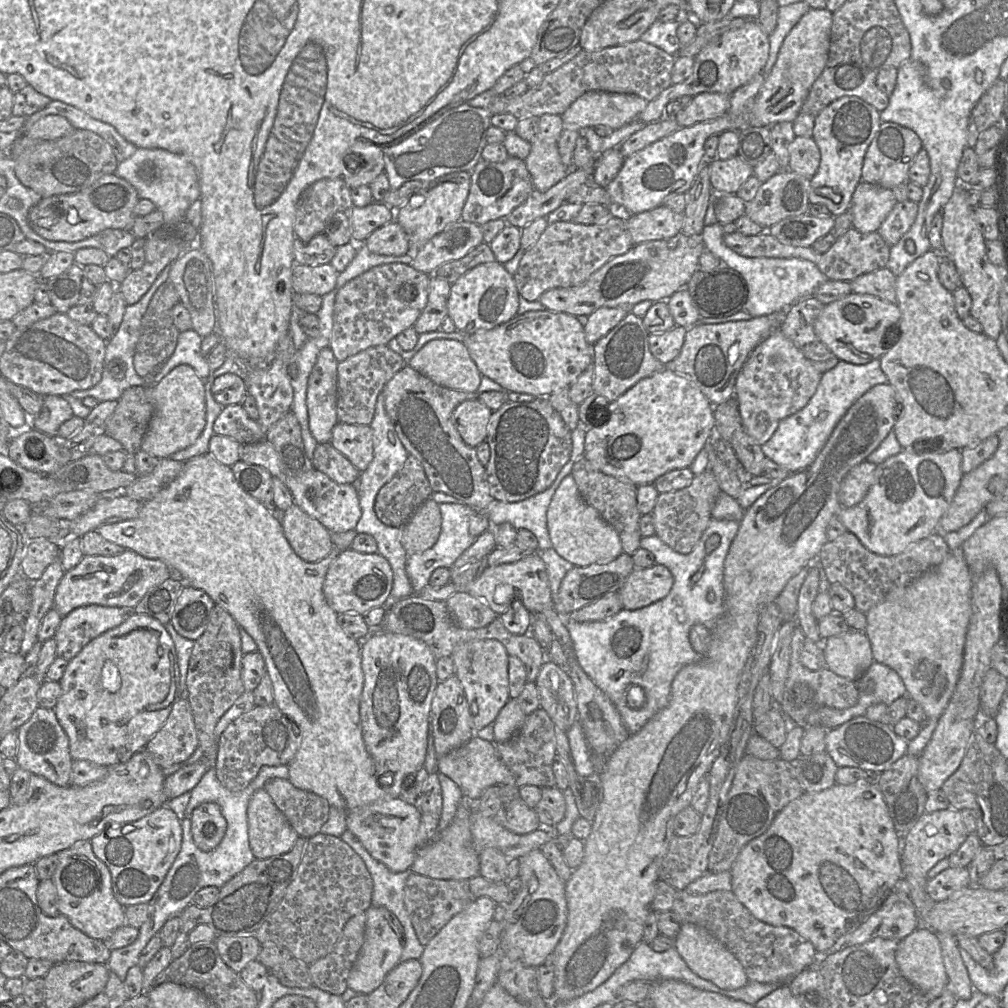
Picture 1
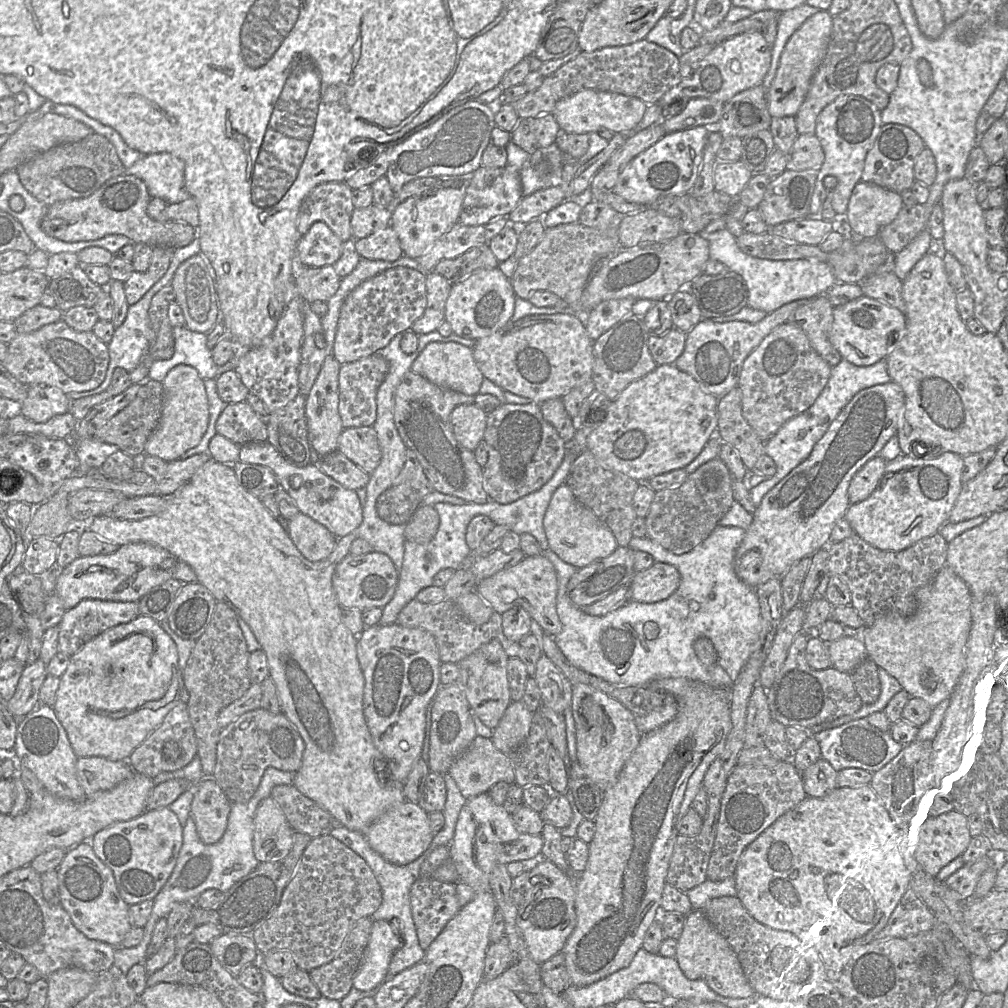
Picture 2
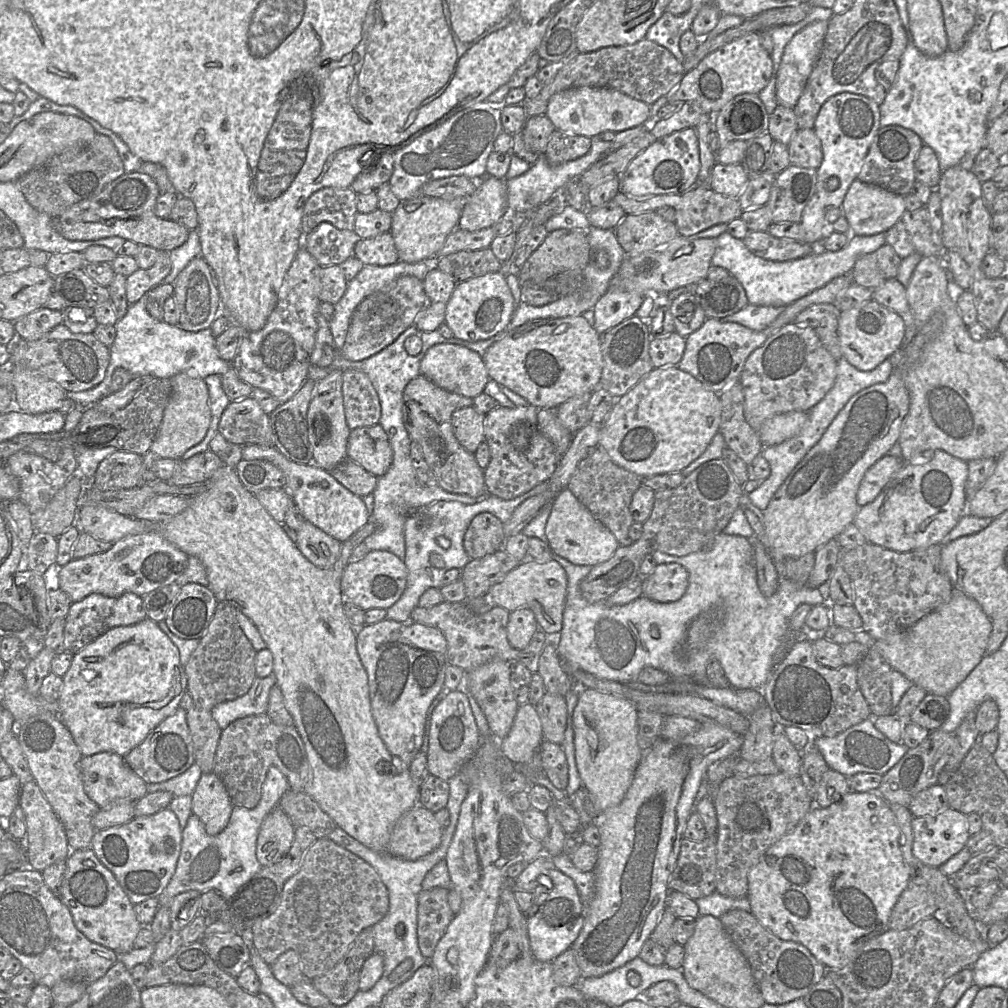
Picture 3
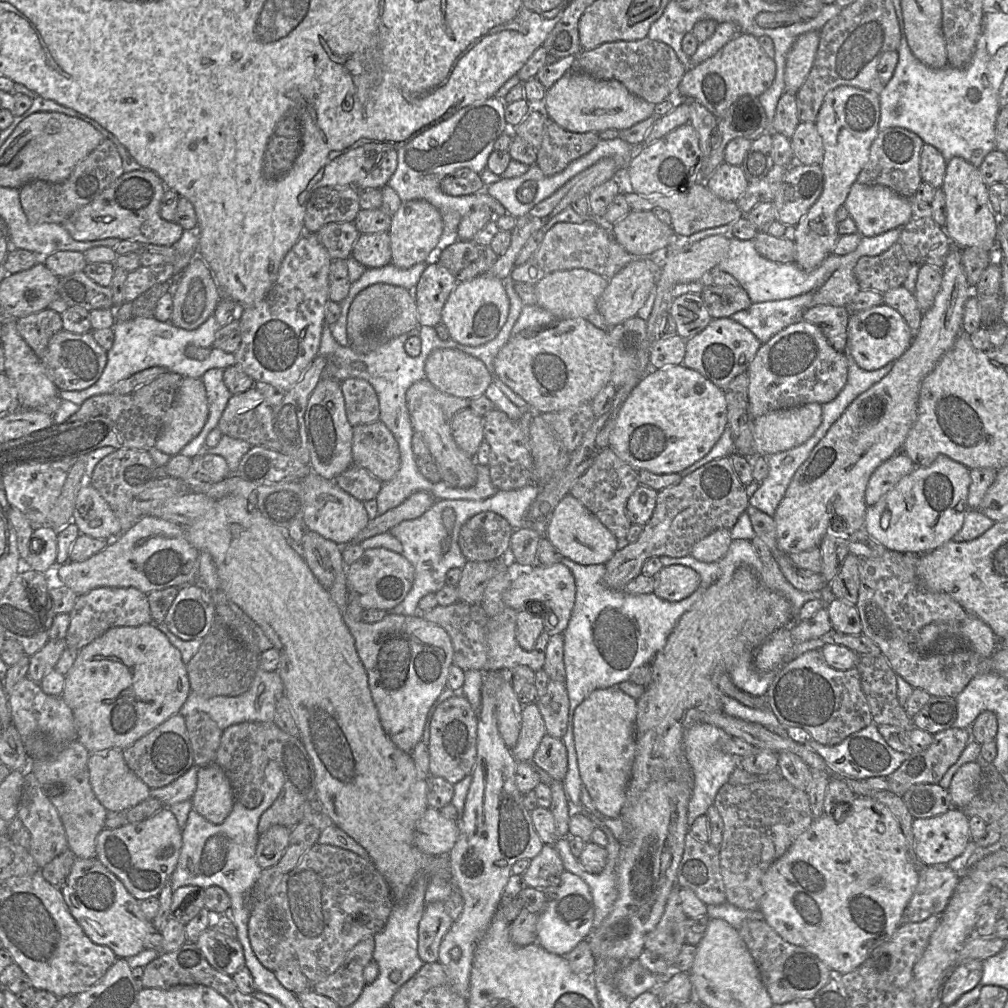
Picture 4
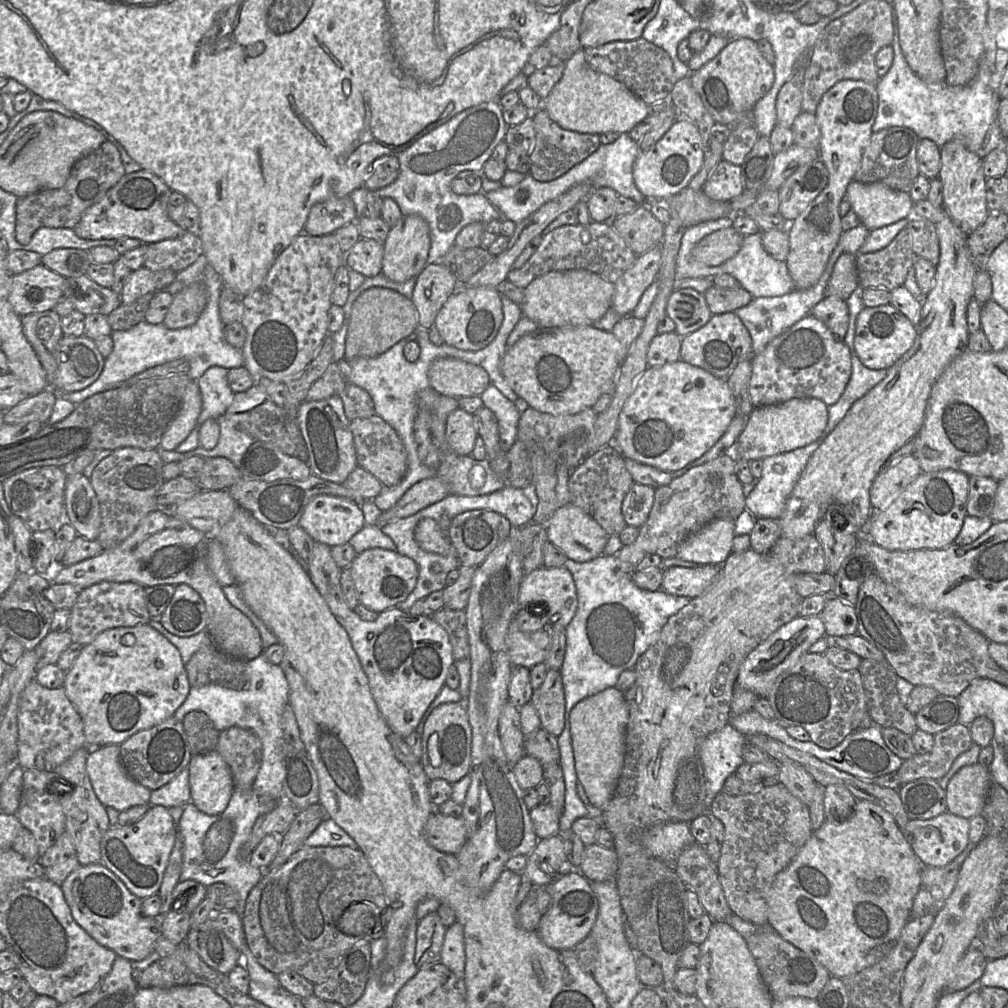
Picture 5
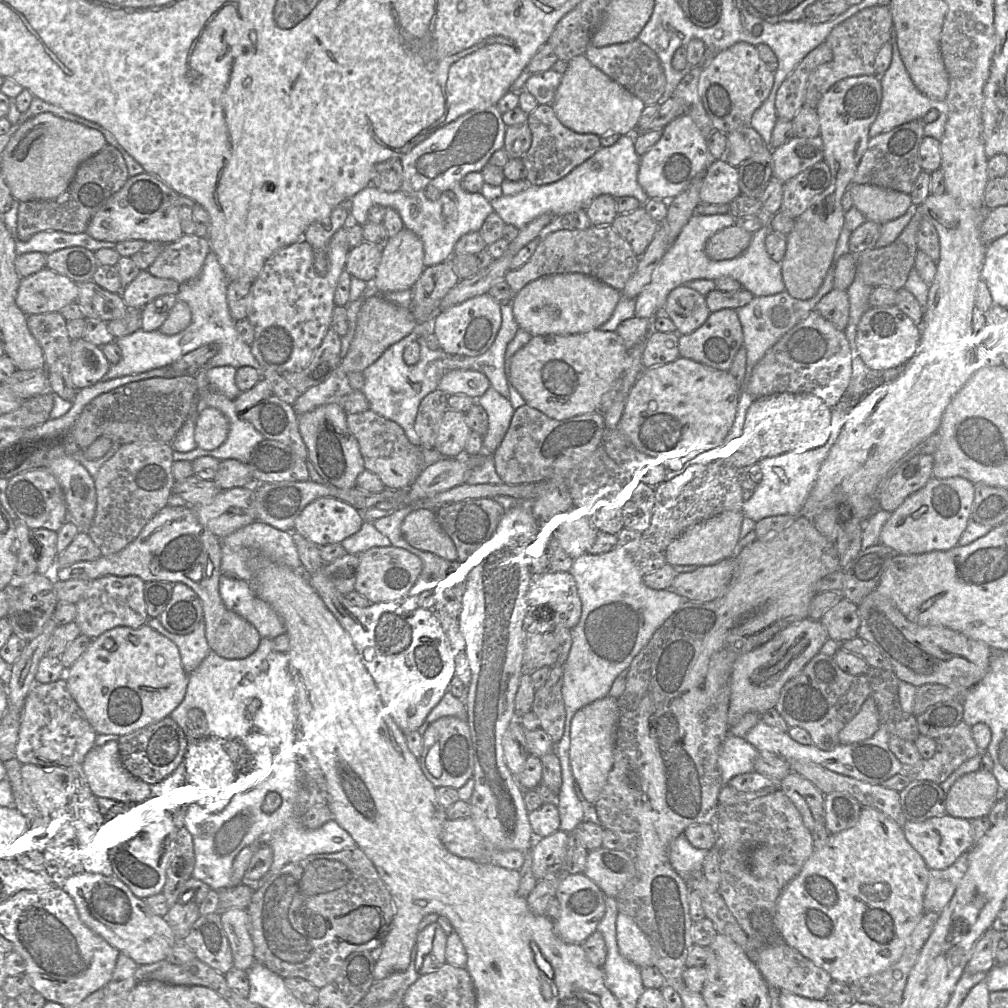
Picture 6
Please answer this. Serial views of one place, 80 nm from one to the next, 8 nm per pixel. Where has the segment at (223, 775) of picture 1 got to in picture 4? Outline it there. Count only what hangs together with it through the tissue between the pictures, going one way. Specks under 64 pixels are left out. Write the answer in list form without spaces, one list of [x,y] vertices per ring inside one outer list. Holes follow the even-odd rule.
[[[242,722],[222,731],[215,763],[229,779],[235,801],[248,809],[258,807],[263,799],[264,772],[270,761],[275,761],[280,766],[284,784],[275,802],[260,817],[259,835],[274,825],[293,828],[300,822],[302,806],[316,799],[315,770],[312,760],[300,737],[285,733],[274,722]]]

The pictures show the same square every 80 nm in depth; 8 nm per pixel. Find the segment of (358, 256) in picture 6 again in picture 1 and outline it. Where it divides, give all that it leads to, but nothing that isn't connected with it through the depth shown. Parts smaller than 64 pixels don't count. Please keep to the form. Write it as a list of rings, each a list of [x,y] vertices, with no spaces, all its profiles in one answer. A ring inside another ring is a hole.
[[[395,219],[373,231],[364,244],[372,253],[387,256],[402,256],[410,250],[408,236]]]

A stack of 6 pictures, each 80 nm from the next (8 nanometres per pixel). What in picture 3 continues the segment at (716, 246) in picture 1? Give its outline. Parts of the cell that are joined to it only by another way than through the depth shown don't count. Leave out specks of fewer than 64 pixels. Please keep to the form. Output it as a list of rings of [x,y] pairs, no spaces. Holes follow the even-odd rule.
[[[718,224],[687,237],[717,238],[717,248],[712,257],[712,266],[726,269],[743,286],[748,305],[739,312],[717,319],[722,322],[737,323],[754,331],[768,327],[782,312],[783,308],[825,286],[833,279],[850,275],[856,260],[872,253],[886,244],[885,233],[871,236],[851,235],[848,244],[839,251],[815,250],[814,253],[788,261],[770,261],[754,255],[741,239],[727,232],[727,224]]]

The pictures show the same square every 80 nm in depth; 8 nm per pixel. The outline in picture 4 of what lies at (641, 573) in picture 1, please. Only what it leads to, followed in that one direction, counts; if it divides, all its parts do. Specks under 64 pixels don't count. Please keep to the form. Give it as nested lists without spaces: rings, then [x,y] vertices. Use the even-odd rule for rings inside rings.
[[[683,565],[662,567],[653,577],[655,578],[653,593],[670,602],[687,598],[700,585],[700,575],[692,568]]]

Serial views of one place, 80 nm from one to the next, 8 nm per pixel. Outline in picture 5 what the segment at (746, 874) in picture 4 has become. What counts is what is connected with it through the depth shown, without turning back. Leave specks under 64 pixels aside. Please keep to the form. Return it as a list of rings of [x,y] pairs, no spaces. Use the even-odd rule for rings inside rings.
[[[778,782],[773,786],[765,787],[761,791],[753,794],[732,796],[723,792],[719,792],[710,806],[709,814],[710,816],[719,819],[724,826],[724,839],[720,850],[719,860],[717,862],[717,871],[724,897],[729,908],[735,915],[739,916],[743,920],[749,921],[757,926],[768,926],[768,893],[770,886],[774,881],[776,875],[796,857],[798,852],[802,849],[812,834],[811,819],[808,806],[802,803],[793,794],[791,794],[783,784]]]

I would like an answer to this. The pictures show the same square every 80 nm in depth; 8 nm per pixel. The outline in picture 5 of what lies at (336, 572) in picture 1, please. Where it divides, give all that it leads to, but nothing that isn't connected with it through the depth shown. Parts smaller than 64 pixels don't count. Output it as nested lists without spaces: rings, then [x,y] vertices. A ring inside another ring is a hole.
[[[371,548],[357,554],[348,568],[359,603],[377,613],[403,602],[413,591],[418,578],[418,567],[411,558],[382,548]]]

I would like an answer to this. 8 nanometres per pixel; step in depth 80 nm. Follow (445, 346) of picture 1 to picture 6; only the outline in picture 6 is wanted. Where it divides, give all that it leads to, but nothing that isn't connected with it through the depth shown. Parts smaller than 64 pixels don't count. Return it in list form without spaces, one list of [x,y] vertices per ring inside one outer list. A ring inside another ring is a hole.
[[[457,369],[443,375],[438,390],[447,395],[466,395],[477,400],[490,386],[489,379],[483,373]]]

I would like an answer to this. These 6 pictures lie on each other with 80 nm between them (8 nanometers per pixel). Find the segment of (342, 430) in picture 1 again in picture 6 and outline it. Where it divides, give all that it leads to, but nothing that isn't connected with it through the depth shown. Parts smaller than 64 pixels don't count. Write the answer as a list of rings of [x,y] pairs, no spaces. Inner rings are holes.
[[[372,410],[348,414],[346,422],[358,442],[365,469],[377,475],[386,489],[407,491],[424,469],[422,448],[413,445],[396,422]]]

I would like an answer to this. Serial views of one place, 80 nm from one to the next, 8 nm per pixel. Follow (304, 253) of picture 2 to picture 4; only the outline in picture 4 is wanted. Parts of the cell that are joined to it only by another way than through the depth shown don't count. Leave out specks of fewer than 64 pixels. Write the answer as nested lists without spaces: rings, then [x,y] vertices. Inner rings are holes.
[[[354,222],[327,223],[318,232],[312,233],[326,248],[332,260],[346,260],[351,256],[353,246],[360,233]]]

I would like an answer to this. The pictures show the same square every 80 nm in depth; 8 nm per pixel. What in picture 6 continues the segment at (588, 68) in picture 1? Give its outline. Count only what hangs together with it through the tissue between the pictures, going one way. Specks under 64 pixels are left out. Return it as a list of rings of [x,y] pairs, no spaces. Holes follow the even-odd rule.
[[[637,39],[604,47],[588,46],[586,58],[612,80],[623,86],[645,105],[660,101],[666,85],[666,77],[657,54]]]

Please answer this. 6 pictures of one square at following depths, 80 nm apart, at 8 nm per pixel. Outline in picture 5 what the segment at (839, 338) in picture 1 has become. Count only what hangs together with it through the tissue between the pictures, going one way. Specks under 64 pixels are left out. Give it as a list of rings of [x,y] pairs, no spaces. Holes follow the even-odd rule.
[[[892,305],[864,308],[856,319],[854,348],[860,362],[871,370],[888,370],[914,344],[917,327]]]

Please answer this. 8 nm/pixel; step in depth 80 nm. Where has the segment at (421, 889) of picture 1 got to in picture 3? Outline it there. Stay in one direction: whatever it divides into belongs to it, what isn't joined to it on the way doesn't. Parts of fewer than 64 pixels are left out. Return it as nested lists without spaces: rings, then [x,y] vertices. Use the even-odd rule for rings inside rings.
[[[440,887],[422,889],[418,895],[418,946],[428,960],[455,916],[449,907],[448,895],[449,890]]]

